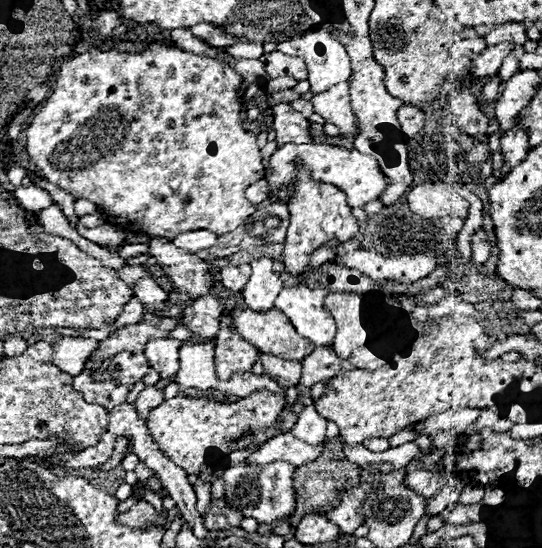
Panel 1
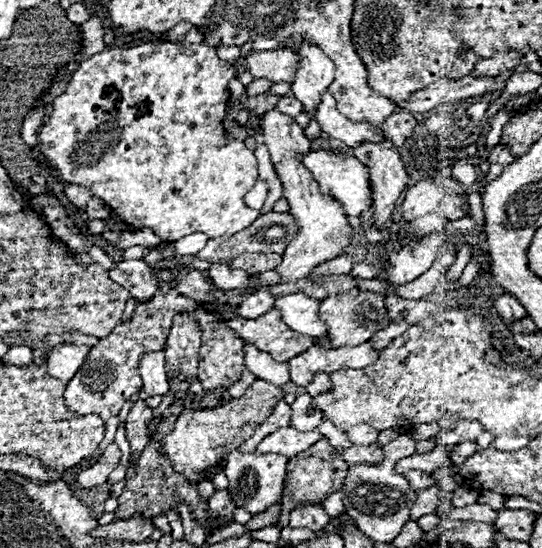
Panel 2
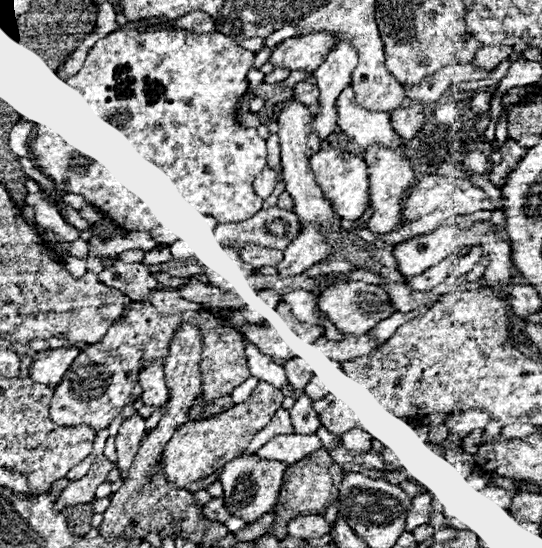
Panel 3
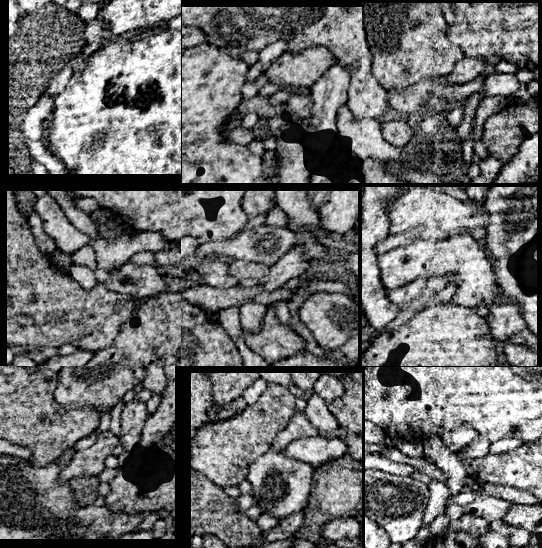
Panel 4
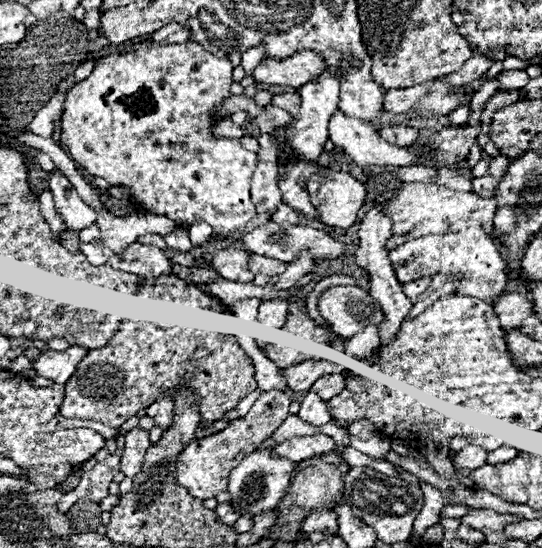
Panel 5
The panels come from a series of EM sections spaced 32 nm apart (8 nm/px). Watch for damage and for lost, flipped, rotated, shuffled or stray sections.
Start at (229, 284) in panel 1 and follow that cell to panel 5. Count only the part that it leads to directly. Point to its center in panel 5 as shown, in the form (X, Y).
(232, 265)

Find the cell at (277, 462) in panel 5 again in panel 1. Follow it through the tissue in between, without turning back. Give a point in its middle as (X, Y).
(264, 493)

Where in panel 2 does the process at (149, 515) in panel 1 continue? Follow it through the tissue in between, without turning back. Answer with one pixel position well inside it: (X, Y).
(132, 531)

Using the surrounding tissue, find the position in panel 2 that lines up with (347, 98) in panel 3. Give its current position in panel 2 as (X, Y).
(328, 108)

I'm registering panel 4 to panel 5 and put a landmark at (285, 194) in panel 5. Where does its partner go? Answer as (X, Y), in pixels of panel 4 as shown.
(281, 199)

